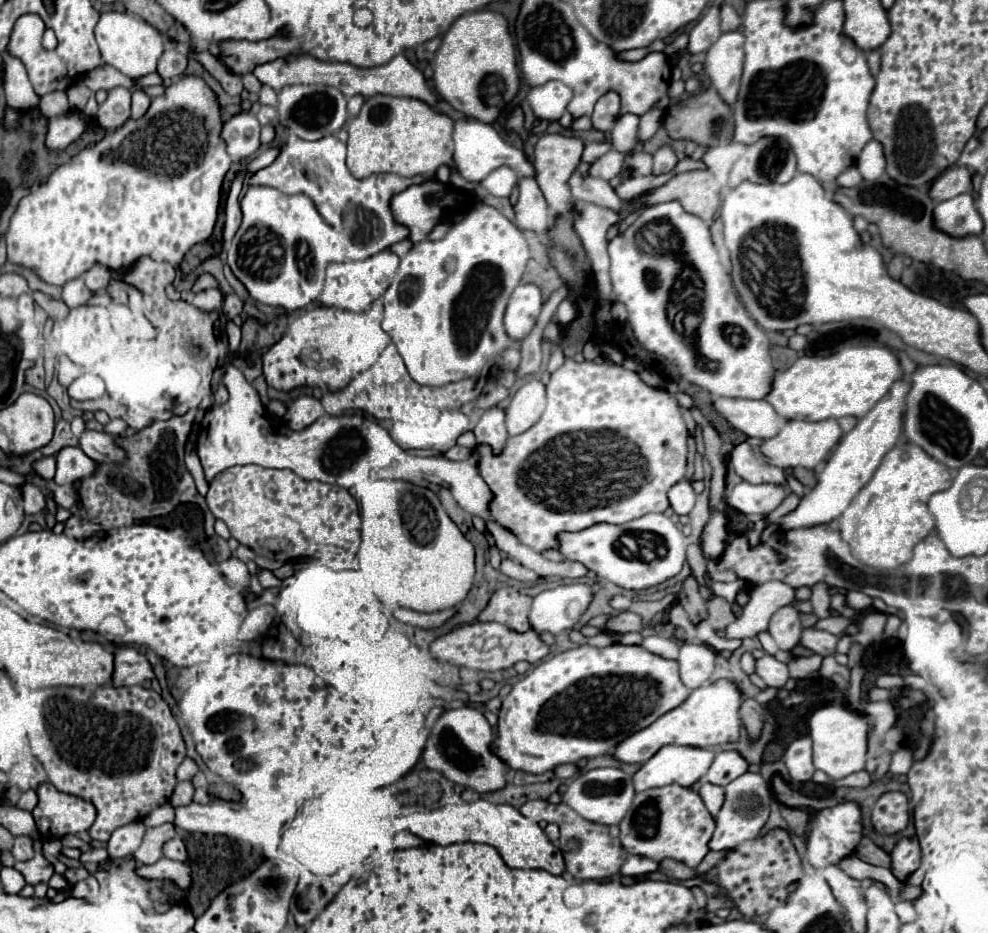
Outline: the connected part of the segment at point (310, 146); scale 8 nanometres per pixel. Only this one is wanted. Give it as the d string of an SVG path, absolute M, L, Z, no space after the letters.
M329 134L321 140L293 140L281 148L277 160L249 178L249 184L273 186L283 194L305 194L315 202L315 208L337 232L345 236L349 256L373 256L397 242L409 238L409 228L399 224L391 212L391 198L413 184L427 182L429 176L395 176L373 174L367 180L359 180L345 164L345 144Z

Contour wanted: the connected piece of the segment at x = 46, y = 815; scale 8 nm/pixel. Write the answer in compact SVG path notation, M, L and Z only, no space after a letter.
M49 782L37 786L37 798L39 802L31 814L43 838L63 838L87 830L97 814L93 804L59 792Z

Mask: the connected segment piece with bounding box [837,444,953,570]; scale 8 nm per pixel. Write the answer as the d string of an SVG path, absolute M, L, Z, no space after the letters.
M915 444L895 446L885 454L877 472L867 486L853 498L849 508L839 516L837 526L841 538L849 544L853 554L873 568L891 570L911 560L915 544L919 544L933 530L933 517L929 514L927 500L935 492L949 488L953 472L945 464L921 452Z

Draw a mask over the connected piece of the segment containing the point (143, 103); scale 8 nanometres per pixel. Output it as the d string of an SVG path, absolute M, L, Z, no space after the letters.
M141 90L133 92L133 102L131 102L131 118L141 118L141 116L147 112L149 104L151 104L151 98L149 98L145 92L141 92Z

